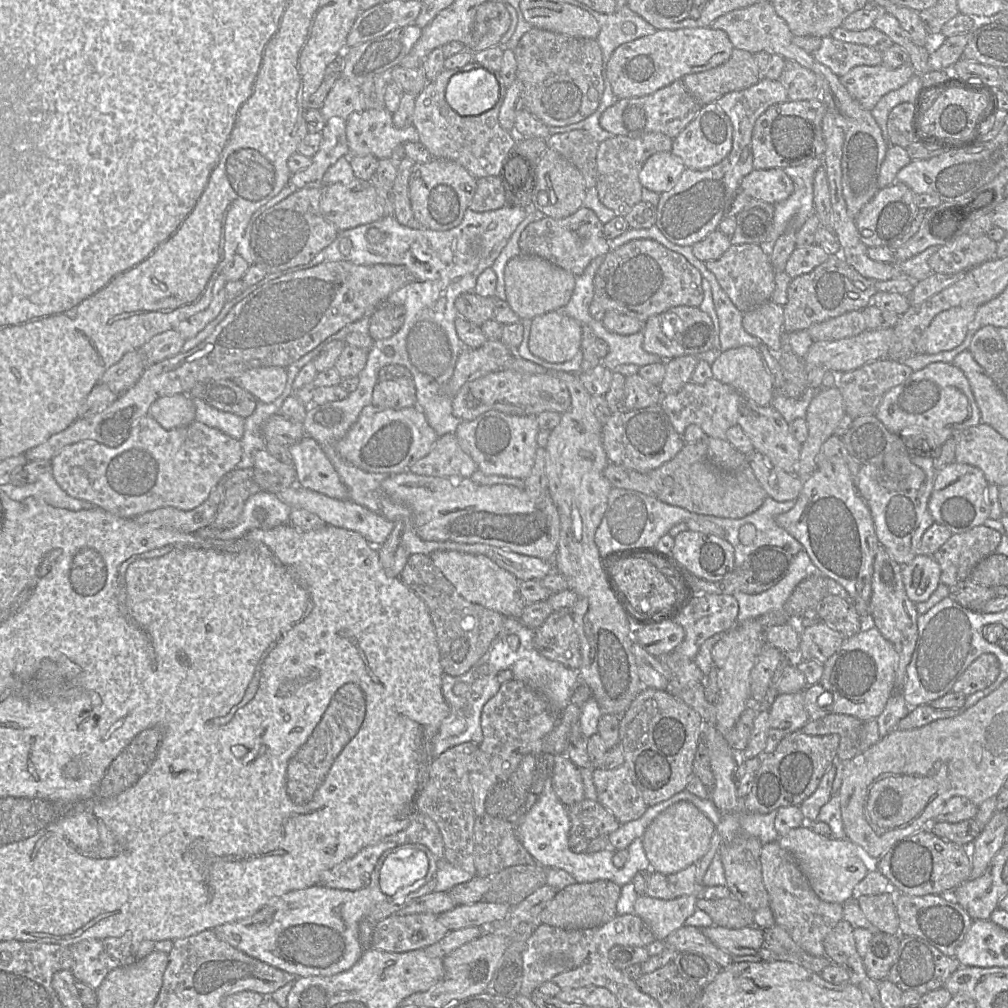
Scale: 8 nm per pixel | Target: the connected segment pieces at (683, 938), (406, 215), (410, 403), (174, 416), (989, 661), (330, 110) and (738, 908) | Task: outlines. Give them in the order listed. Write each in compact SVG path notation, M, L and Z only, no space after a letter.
M683 925L666 938L666 946L676 952L685 950L700 952L715 961L721 969L733 963L732 955L714 945L697 927Z
M404 157L398 165L397 176L392 186L394 216L400 224L405 226L414 218L409 197L409 179L414 164L413 160Z
M413 378L378 381L373 390L372 404L383 409L416 407L416 388Z
M177 394L157 399L148 414L163 428L185 427L195 421L196 409L189 395Z
M991 653L982 654L968 666L953 685L952 691L969 696L990 686L997 679L999 672L997 657Z
M344 77L337 79L320 109L326 121L332 117L347 120L352 113L362 110L363 100L360 87Z
M731 895L715 900L698 897L696 908L705 912L714 926L741 929L754 925L754 911Z

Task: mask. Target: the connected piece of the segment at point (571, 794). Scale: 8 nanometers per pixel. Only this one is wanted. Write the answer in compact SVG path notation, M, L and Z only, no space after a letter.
M565 754L554 755L552 787L566 807L585 799L580 770Z

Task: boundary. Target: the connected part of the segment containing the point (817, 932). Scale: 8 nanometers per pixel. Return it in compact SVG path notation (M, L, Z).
M778 841L762 846L760 862L764 886L769 896L769 908L776 925L784 928L793 941L808 954L825 956L823 940L843 919L843 905L821 900L809 885L794 857Z

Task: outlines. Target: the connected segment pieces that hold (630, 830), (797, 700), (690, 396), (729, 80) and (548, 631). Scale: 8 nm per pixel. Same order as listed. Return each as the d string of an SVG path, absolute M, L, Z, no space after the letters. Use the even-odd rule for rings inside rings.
M684 790L668 800L648 807L640 818L621 824L617 830L607 836L610 846L616 850L627 849L635 839L642 838L646 829L662 812L672 805L681 801L686 802L686 800L693 801L693 794Z
M803 691L778 694L769 709L769 729L762 755L771 753L787 735L801 731L808 721Z
M712 377L704 384L689 381L677 393L663 396L660 405L679 435L683 436L686 428L695 424L708 437L727 439L727 430L737 425L741 397L736 389Z
M734 48L730 59L715 68L683 77L688 91L702 103L715 103L732 91L744 90L756 84L760 73L754 54Z
M556 611L535 629L534 648L547 659L577 670L581 665L578 634L571 612Z

